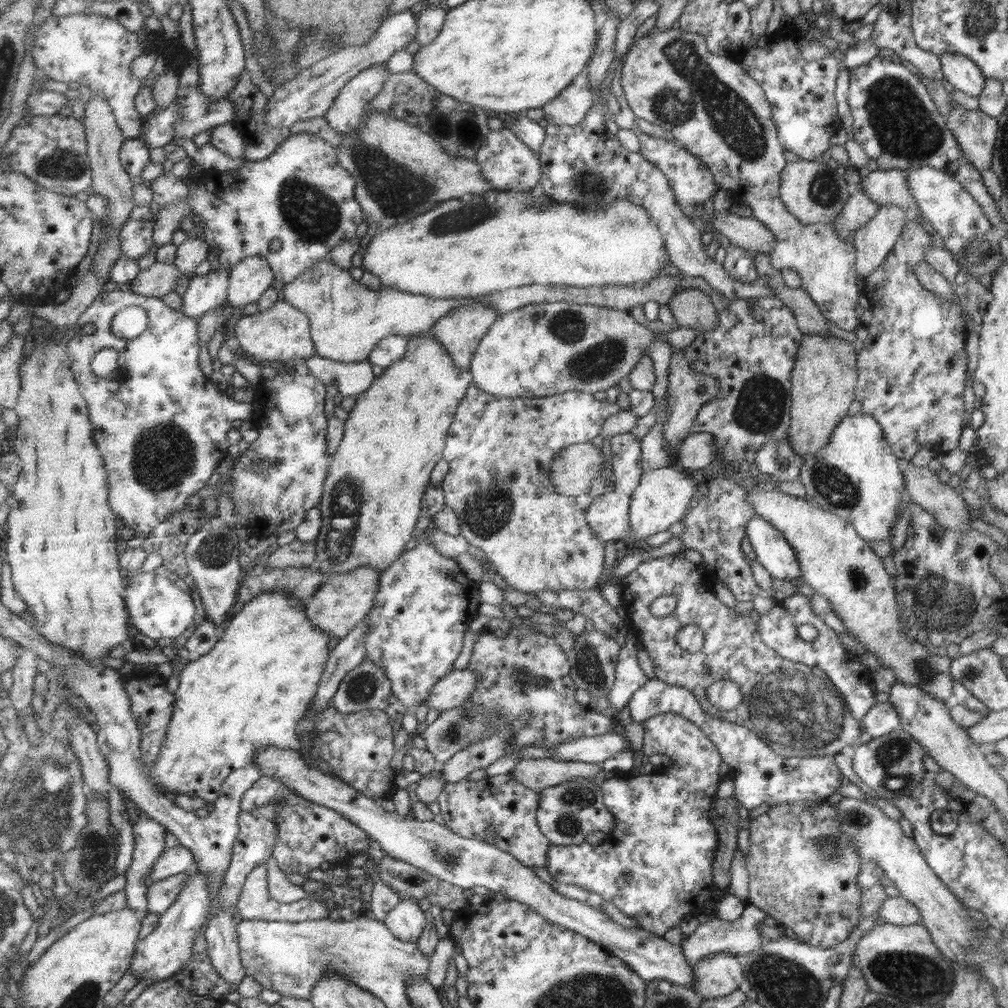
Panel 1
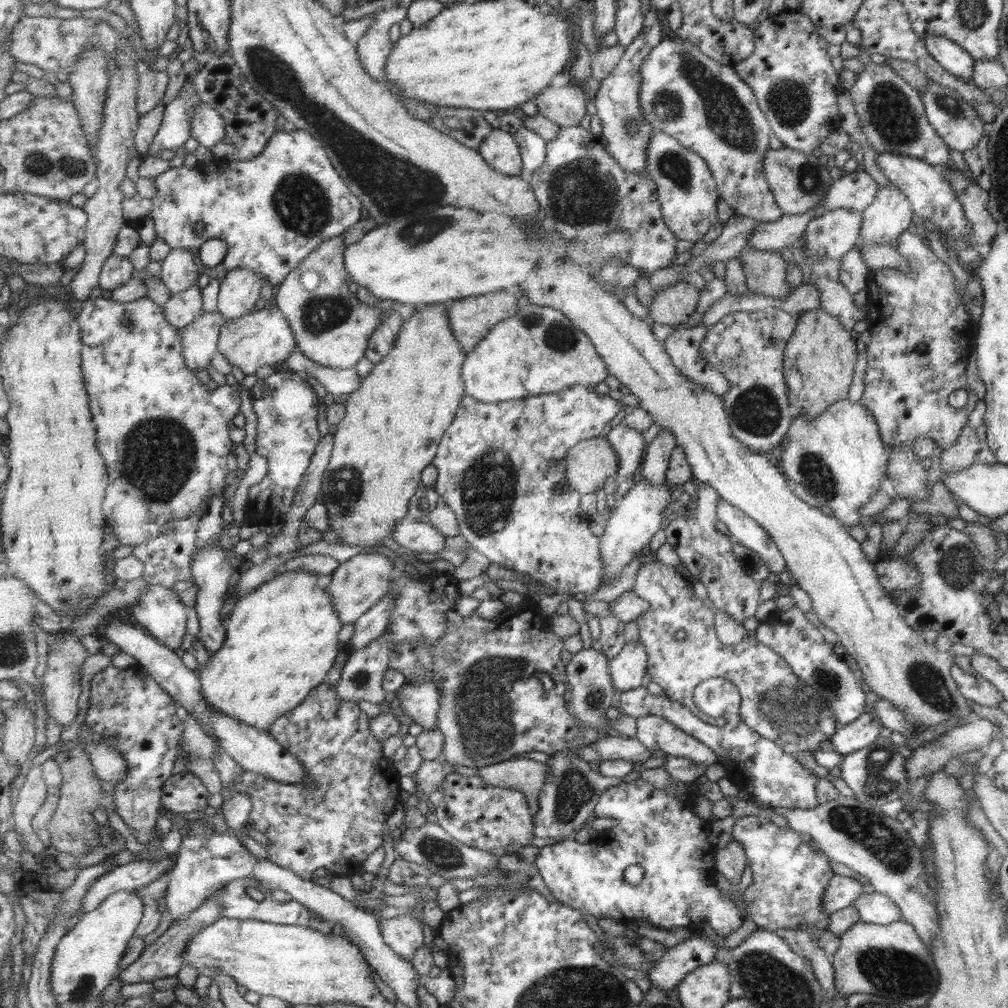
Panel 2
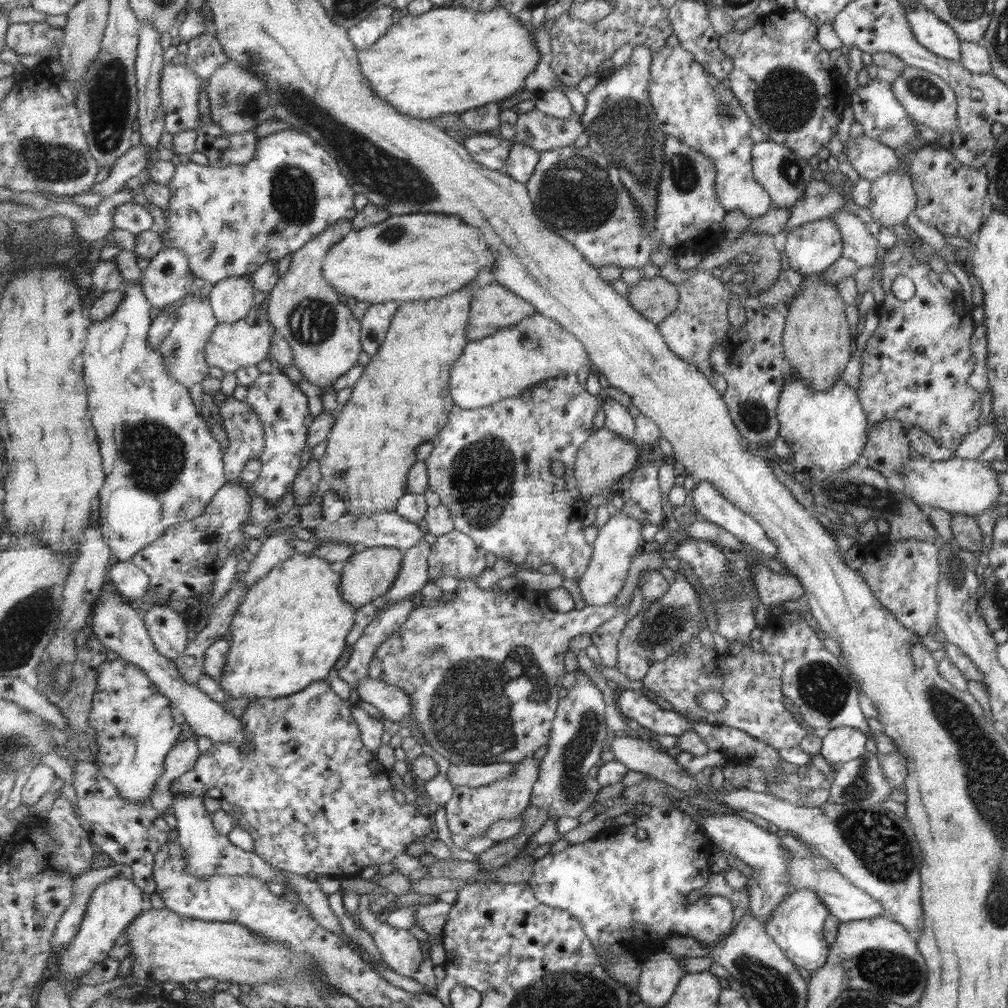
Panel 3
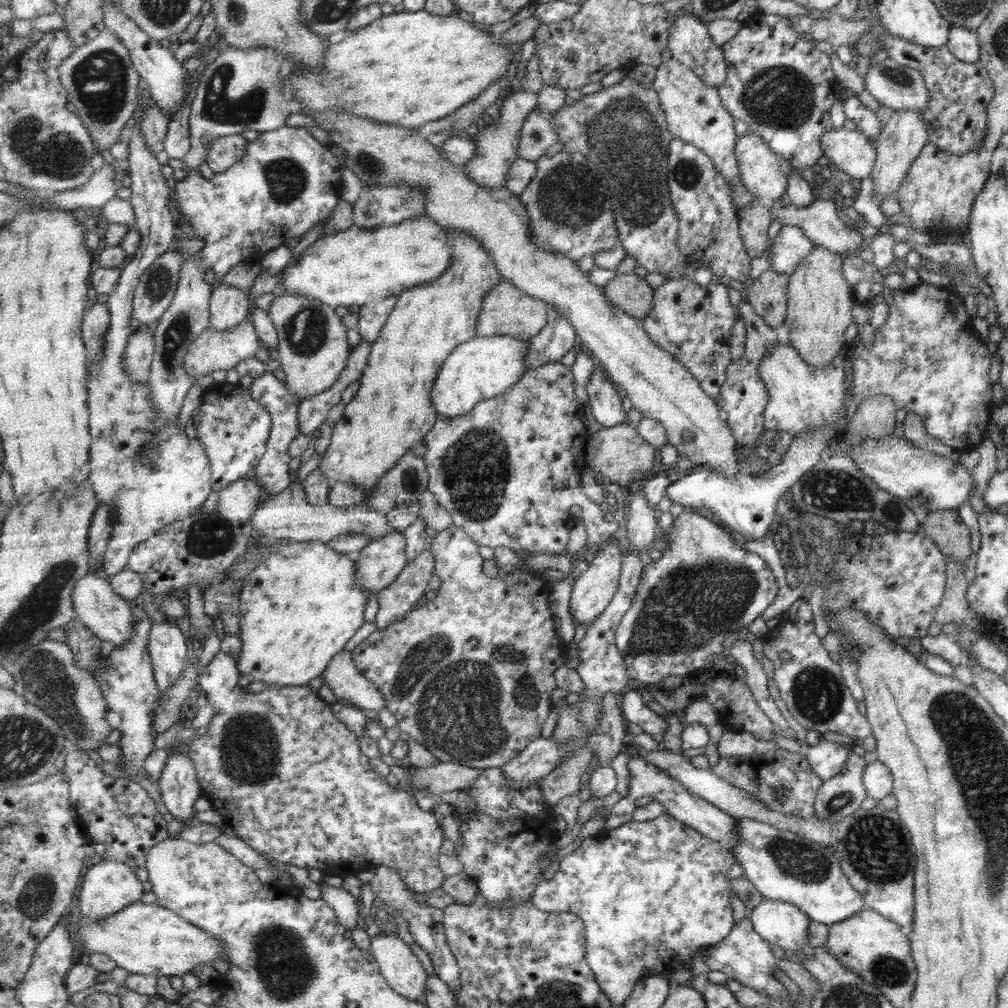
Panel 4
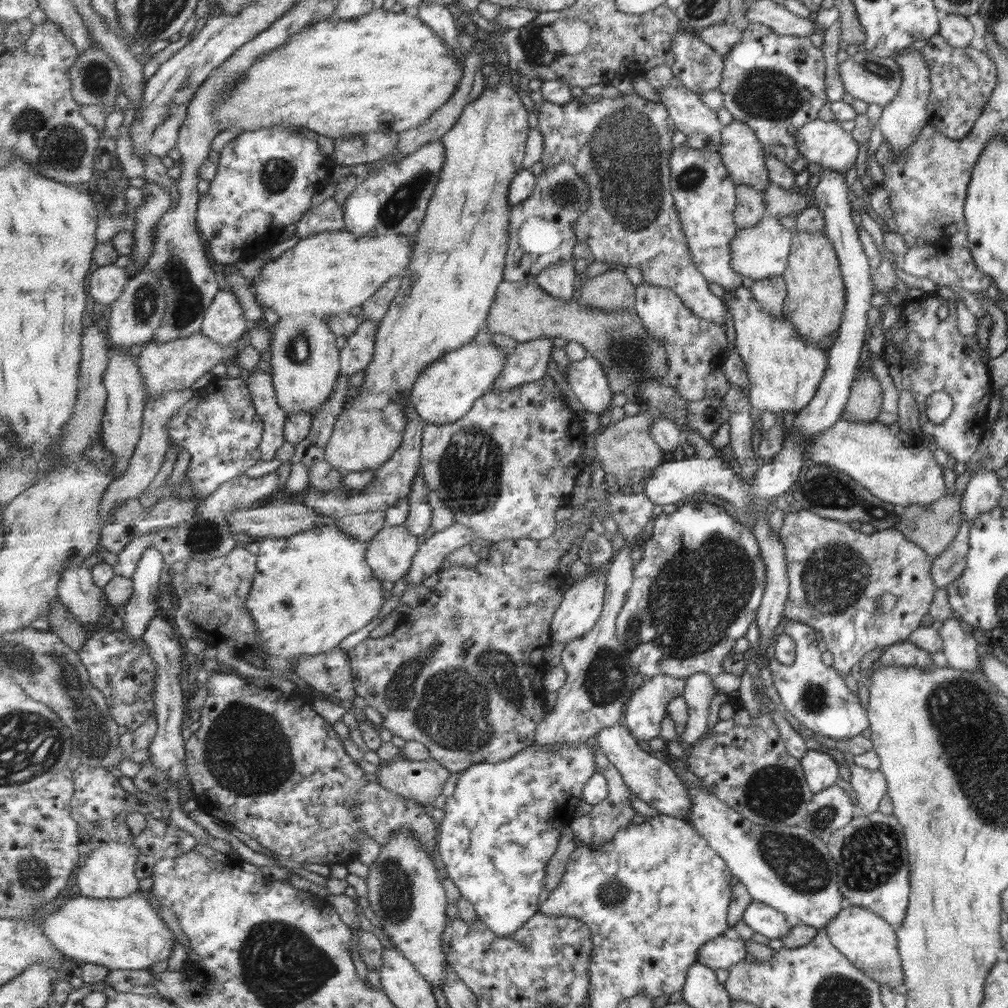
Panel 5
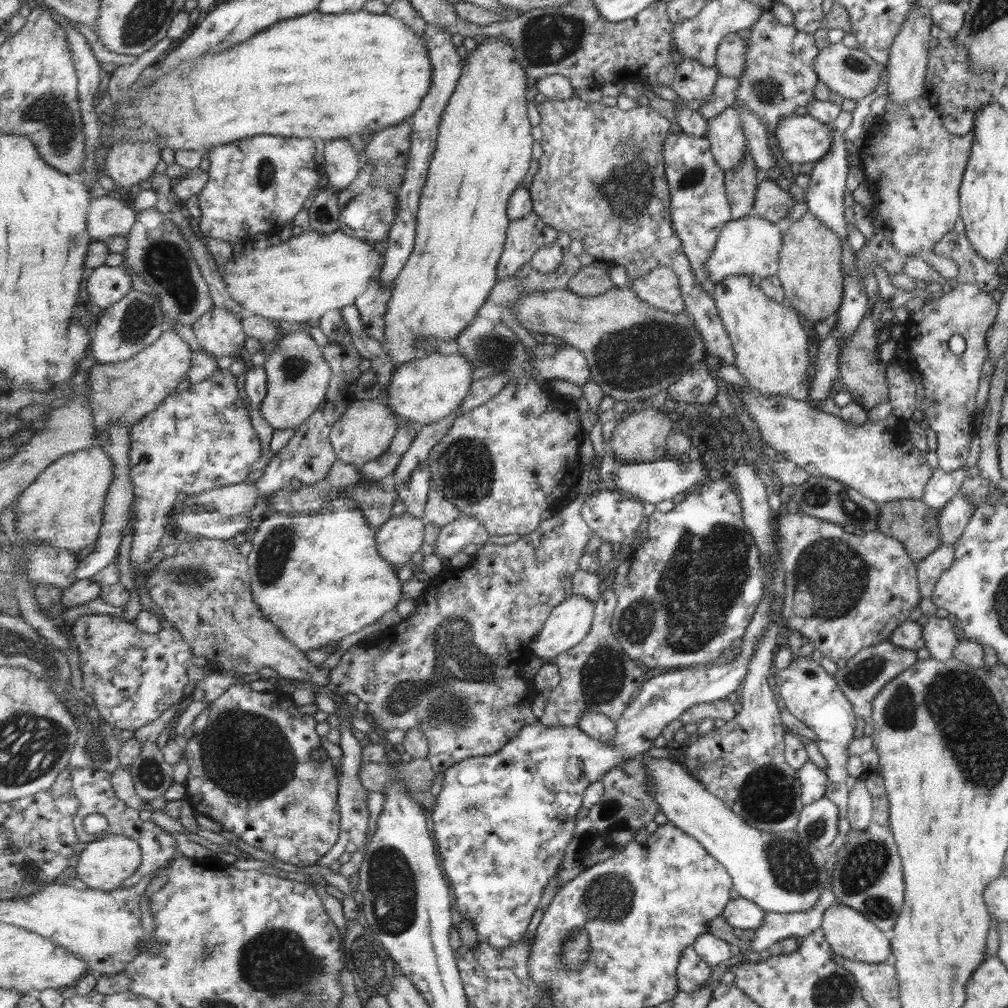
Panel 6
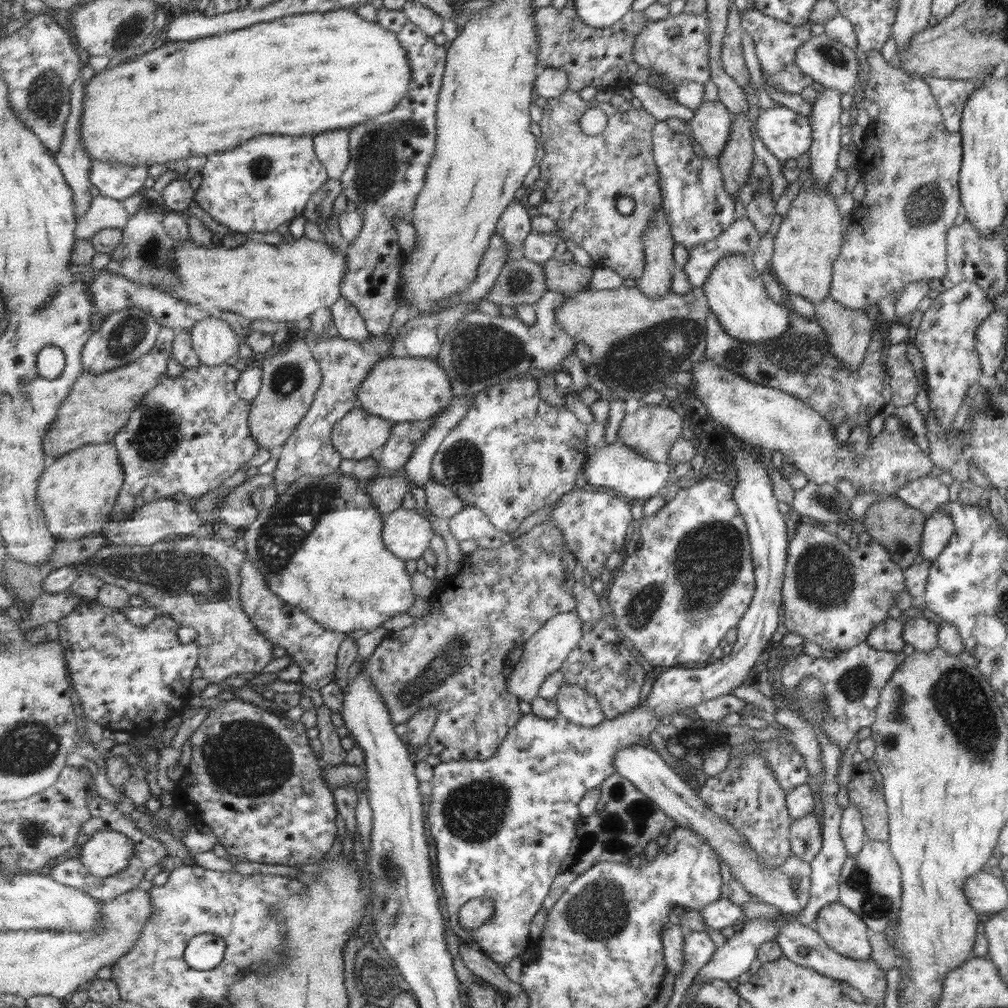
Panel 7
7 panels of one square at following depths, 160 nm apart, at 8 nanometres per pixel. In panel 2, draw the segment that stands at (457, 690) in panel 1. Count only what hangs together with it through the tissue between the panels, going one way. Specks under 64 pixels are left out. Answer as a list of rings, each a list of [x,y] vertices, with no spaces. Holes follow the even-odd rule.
[[[436,682],[420,684],[403,684],[394,694],[399,700],[399,707],[403,714],[407,715],[413,723],[419,724],[422,731],[432,731],[438,726],[437,713],[441,706],[442,688]]]

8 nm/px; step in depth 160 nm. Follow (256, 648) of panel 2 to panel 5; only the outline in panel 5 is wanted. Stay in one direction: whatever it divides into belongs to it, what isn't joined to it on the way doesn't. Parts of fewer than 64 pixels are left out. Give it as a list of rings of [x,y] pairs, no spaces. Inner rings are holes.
[[[336,520],[294,534],[289,538],[264,537],[259,544],[258,573],[247,601],[262,636],[267,669],[296,674],[294,666],[305,655],[315,656],[339,646],[349,634],[365,628],[381,612],[385,598],[381,581],[375,578],[366,557],[367,544],[336,525]]]

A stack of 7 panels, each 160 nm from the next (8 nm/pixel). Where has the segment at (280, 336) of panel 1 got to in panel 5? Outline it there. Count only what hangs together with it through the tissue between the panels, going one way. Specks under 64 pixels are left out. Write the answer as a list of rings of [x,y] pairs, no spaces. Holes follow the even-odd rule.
[[[202,333],[195,334],[189,338],[173,340],[167,344],[145,344],[140,351],[139,365],[146,384],[146,400],[154,396],[160,396],[162,392],[170,392],[177,389],[192,388],[193,384],[208,374],[219,363],[228,365],[227,360],[231,357],[238,358],[245,342],[233,343],[229,346],[221,346],[219,343],[209,339]]]

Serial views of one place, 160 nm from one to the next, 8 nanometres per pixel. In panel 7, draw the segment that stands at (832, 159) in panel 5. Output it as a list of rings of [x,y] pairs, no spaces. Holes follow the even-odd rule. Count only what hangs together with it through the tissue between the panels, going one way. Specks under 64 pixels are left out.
[[[781,106],[759,108],[755,118],[755,134],[780,162],[797,158],[808,150],[811,142],[807,117]]]

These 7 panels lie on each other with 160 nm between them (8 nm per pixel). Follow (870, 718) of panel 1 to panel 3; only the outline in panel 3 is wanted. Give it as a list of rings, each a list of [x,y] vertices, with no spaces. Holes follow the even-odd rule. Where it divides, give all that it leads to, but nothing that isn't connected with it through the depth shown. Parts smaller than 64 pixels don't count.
[[[837,727],[822,732],[819,754],[828,765],[857,758],[865,748],[867,736],[856,728]]]

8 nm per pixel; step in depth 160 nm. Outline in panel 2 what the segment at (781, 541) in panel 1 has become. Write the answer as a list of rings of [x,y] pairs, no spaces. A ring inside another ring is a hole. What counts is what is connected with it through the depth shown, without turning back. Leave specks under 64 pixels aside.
[[[723,499],[716,502],[715,514],[719,525],[728,536],[755,552],[771,574],[778,576],[786,569],[785,561],[774,542],[771,542],[770,535],[754,519]]]

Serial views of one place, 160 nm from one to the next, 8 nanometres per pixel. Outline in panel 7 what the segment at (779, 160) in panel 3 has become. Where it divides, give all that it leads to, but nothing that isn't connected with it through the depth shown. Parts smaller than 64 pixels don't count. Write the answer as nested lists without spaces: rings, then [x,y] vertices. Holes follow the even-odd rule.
[[[703,102],[695,110],[695,116],[687,123],[694,140],[706,156],[717,158],[723,150],[730,129],[730,112],[721,103]]]

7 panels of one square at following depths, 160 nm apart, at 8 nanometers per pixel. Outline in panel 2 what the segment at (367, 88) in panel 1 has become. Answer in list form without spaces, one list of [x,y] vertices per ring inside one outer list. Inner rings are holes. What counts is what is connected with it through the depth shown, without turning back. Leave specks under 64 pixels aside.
[[[408,5],[388,7],[376,14],[375,22],[358,42],[358,53],[366,71],[378,81],[385,81],[385,65],[394,47],[391,26],[408,18]]]

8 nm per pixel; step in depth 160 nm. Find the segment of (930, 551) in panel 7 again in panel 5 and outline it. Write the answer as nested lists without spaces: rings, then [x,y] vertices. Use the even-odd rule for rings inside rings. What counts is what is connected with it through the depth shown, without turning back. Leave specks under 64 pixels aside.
[[[993,469],[977,470],[971,475],[958,500],[961,522],[971,521],[978,514],[997,507],[998,498],[1001,498],[1003,491],[1000,480]]]

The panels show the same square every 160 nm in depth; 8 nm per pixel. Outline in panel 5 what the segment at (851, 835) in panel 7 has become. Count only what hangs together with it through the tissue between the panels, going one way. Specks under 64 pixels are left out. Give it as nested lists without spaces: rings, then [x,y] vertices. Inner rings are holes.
[[[847,764],[851,778],[848,784],[855,793],[855,813],[854,816],[867,815],[878,811],[881,798],[886,795],[887,784],[880,770],[866,770],[855,764]]]

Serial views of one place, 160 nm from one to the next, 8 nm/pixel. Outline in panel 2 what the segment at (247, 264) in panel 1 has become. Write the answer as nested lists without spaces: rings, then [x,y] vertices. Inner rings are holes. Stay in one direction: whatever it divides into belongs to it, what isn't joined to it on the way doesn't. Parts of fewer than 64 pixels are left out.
[[[233,269],[220,283],[218,312],[228,321],[245,317],[262,298],[264,282],[263,276],[254,270]]]

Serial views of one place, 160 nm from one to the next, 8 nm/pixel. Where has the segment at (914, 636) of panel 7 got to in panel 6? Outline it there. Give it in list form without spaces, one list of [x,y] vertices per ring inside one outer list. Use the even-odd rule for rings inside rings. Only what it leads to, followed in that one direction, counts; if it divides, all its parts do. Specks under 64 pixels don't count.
[[[931,615],[920,621],[922,627],[922,639],[925,650],[929,656],[938,661],[944,661],[952,657],[952,650],[957,644],[957,636],[951,629],[949,620]]]

